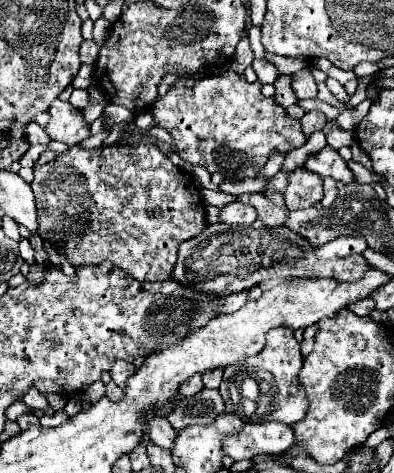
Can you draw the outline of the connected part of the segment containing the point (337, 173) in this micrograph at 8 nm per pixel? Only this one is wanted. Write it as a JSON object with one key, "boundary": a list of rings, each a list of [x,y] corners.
{"boundary":[[[328,146],[322,148],[318,154],[310,156],[306,160],[306,168],[310,168],[312,172],[318,172],[320,176],[330,176],[332,180],[342,184],[356,184],[354,174],[348,168],[348,162],[342,160],[342,156]]]}

